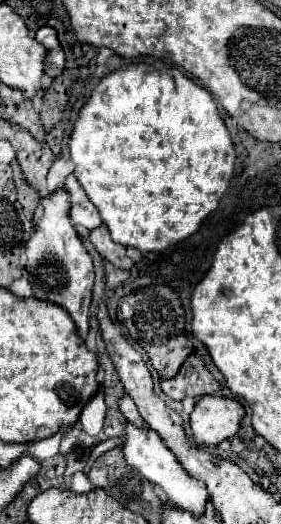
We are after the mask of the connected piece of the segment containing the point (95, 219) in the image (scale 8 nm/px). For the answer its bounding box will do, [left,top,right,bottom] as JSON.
[64,174,102,230]

